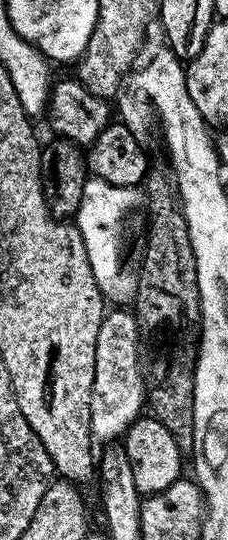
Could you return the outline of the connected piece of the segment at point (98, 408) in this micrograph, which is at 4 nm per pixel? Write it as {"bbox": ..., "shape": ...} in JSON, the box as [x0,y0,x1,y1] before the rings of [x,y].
{"bbox":[90,308,146,444],"shape":[[[116,308],[105,313],[98,328],[94,352],[94,384],[90,400],[90,428],[97,443],[108,444],[119,439],[130,424],[141,417],[146,406],[146,379],[142,369],[140,323],[131,309]]]}

